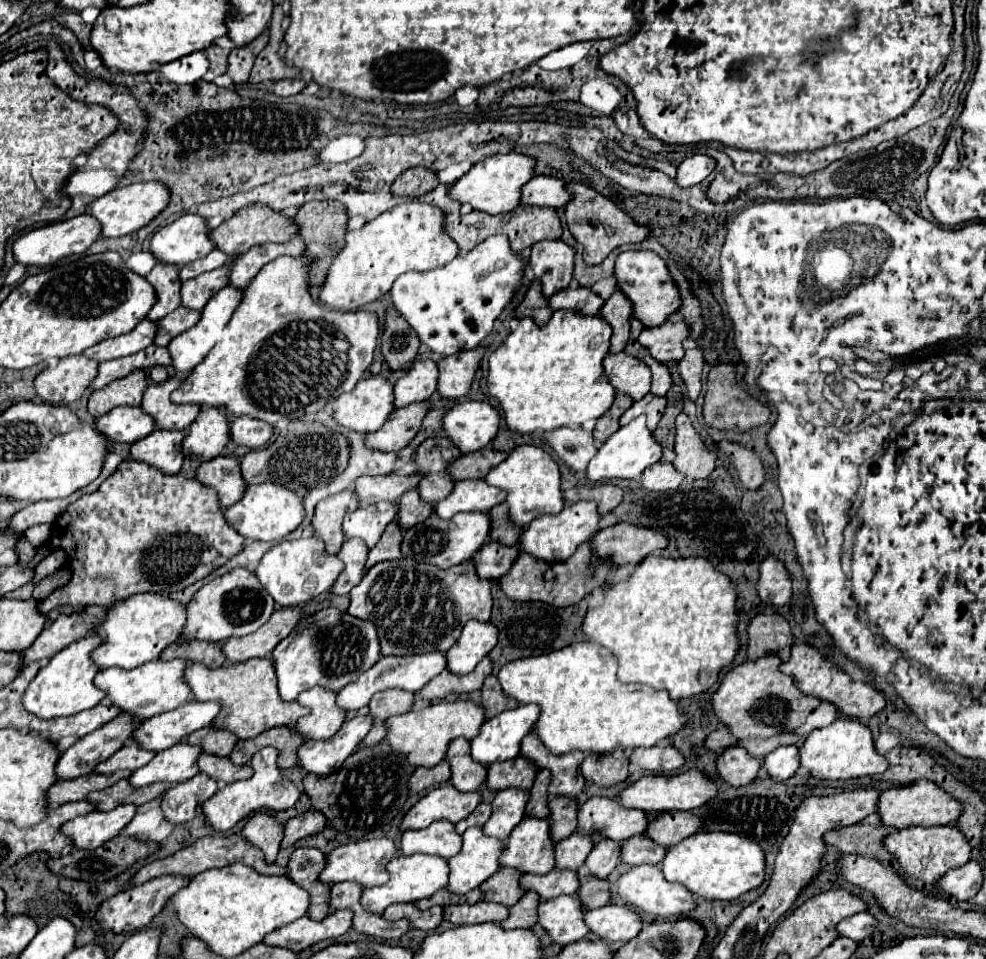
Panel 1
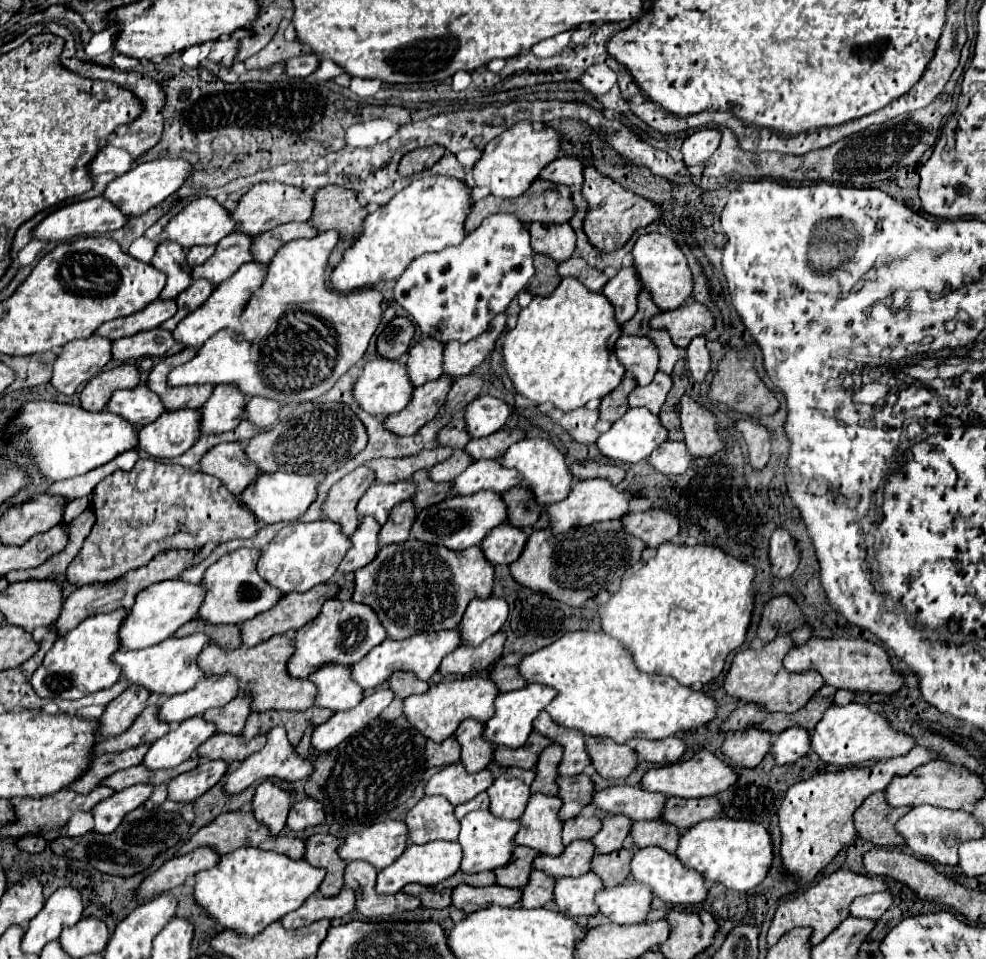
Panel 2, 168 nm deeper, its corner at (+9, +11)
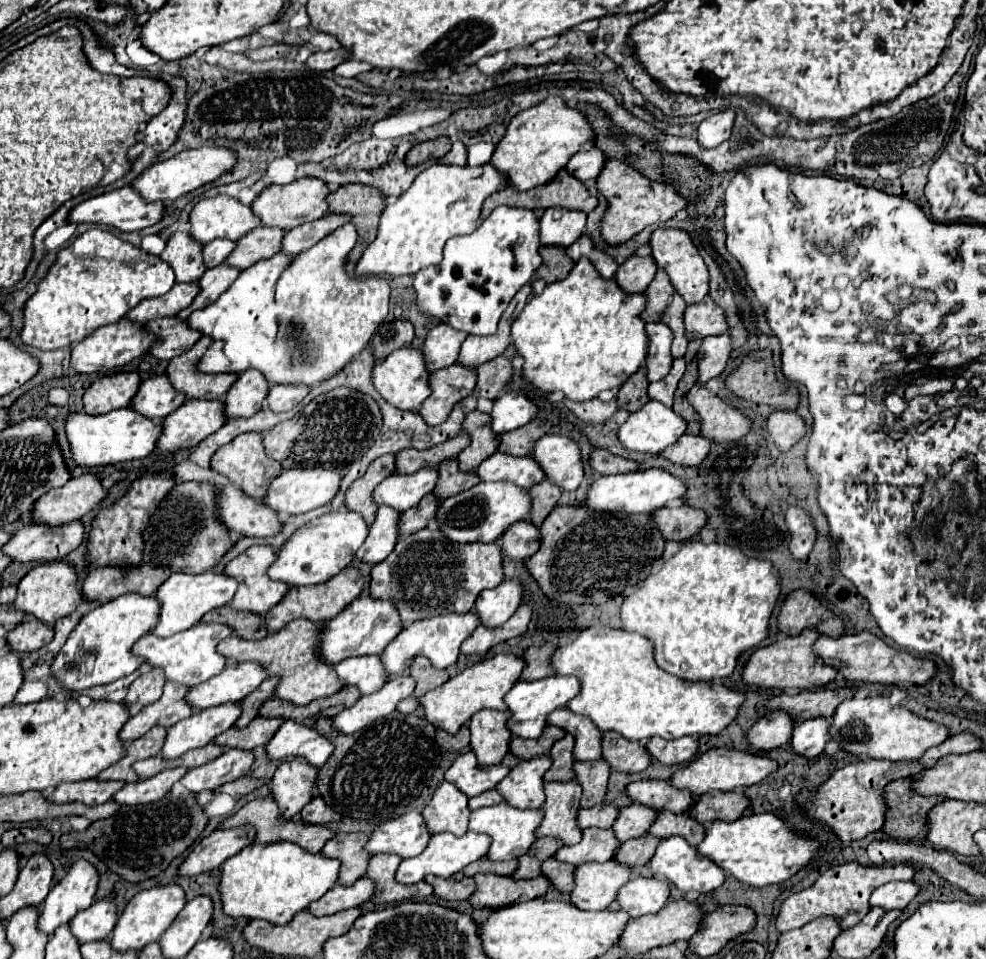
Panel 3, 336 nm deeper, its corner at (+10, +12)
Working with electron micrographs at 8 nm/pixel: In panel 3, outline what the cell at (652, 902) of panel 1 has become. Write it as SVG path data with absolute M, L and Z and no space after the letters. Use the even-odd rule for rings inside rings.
M670 836L670 838L662 840L654 858L650 860L650 868L652 868L654 876L658 876L662 880L668 880L670 884L674 884L684 894L690 892L690 890L694 890L696 894L706 894L706 892L712 892L712 890L720 888L726 880L724 870L718 864L714 864L710 858L702 856L682 836Z

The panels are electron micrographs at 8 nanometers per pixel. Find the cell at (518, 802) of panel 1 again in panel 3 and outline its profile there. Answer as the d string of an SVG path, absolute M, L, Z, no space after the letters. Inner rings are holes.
M536 756L520 762L508 778L496 786L504 800L518 808L540 808L544 804L544 774L552 766L550 756Z

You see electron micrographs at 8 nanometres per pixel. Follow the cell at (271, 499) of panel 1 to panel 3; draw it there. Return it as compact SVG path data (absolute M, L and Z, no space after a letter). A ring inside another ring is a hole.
M288 468L278 478L272 480L264 504L274 508L276 512L282 512L282 514L292 514L292 516L304 514L308 510L314 510L314 508L320 508L320 506L328 504L338 494L340 480L342 480L342 474L338 470L326 470L326 468Z

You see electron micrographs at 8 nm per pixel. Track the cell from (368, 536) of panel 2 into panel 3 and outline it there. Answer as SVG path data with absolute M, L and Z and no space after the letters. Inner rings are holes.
M380 506L378 518L370 526L370 534L364 542L364 546L358 550L356 558L362 562L382 562L396 546L400 530L400 512L390 506Z

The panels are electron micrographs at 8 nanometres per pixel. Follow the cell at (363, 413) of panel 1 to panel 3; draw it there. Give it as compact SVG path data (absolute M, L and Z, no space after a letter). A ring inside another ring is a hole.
M400 348L392 352L382 364L378 362L372 372L372 380L376 390L396 408L400 410L418 410L422 402L432 394L430 388L430 372L426 370L426 360L420 348Z

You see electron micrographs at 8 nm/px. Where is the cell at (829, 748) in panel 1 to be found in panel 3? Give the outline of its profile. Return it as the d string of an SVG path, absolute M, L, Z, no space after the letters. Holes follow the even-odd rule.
M872 696L864 700L844 700L832 718L830 726L832 740L844 746L846 752L860 758L876 758L876 760L918 760L928 748L942 744L950 732L946 726L930 722L906 706L890 704L886 696Z

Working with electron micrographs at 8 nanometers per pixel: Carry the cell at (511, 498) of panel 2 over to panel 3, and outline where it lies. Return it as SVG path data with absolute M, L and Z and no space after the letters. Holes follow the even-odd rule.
M544 478L538 486L530 488L530 494L534 496L534 510L530 514L530 520L536 526L540 526L546 520L546 516L550 514L550 510L558 504L562 490L558 486L554 486L554 482L550 478ZM550 496L552 496L552 506L550 506Z

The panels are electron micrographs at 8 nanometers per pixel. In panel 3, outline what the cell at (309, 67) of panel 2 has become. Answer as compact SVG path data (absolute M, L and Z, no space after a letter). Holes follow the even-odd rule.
M338 48L338 50L328 50L328 52L314 52L306 64L312 70L334 70L338 64L342 64L348 58L350 58L350 50Z

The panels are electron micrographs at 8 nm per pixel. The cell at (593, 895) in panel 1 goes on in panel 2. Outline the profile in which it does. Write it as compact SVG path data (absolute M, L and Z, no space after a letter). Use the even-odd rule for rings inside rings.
M619 849L609 855L595 855L591 859L591 871L603 881L605 889L621 885L629 875L631 849Z

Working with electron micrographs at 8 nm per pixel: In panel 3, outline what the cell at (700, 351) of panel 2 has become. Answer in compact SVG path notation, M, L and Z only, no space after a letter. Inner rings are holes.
M730 334L724 336L710 336L702 340L698 350L698 378L700 382L708 382L720 376L730 360L732 354L732 340Z

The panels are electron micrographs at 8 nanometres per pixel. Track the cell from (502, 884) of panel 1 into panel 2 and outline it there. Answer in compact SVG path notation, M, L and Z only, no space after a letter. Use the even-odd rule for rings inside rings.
M515 847L509 863L495 869L497 883L511 889L523 889L527 885L527 875L531 873L531 859L537 855L537 851L531 851L527 847Z

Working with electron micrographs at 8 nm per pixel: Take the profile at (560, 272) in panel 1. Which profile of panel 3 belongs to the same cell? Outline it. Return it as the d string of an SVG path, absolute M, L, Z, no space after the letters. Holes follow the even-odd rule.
M548 208L542 214L540 220L540 236L542 244L560 244L560 246L570 246L584 234L586 226L586 214L578 210L566 210L566 208Z

